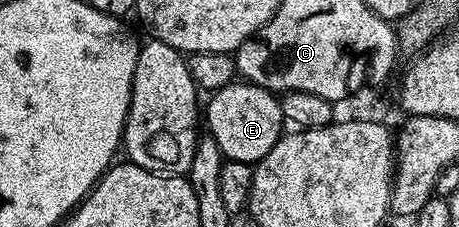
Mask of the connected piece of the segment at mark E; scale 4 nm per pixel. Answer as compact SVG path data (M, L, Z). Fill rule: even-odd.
M236 81L214 92L205 103L205 127L223 151L224 160L260 163L285 133L283 110L276 92L256 83Z

